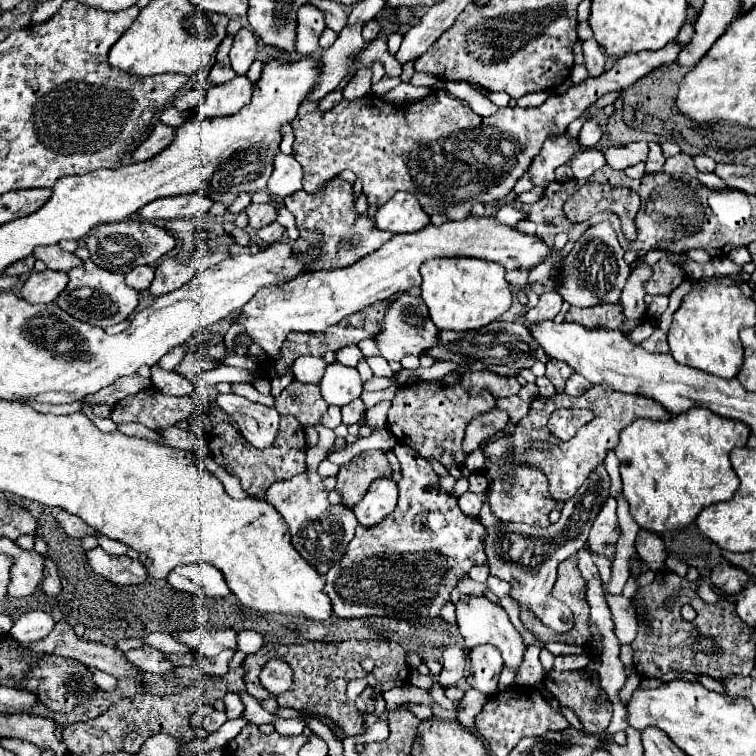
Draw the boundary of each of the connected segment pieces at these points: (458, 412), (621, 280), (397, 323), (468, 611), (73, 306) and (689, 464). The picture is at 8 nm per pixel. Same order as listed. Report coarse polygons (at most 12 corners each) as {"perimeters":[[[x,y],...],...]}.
{"perimeters":[[[435,380],[399,388],[387,426],[397,442],[461,466],[467,424],[489,392]],[[609,222],[565,256],[559,294],[573,306],[613,304],[629,264]],[[399,294],[375,338],[401,362],[435,348],[439,330],[423,298]],[[485,596],[455,602],[467,648],[495,644],[517,670],[525,644],[507,612]],[[91,260],[69,272],[57,304],[107,328],[127,320],[139,294],[125,274]],[[691,408],[615,448],[633,520],[691,524],[733,498],[747,424]]]}

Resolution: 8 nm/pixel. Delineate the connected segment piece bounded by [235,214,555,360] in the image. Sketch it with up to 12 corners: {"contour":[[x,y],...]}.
{"contour":[[493,214],[395,234],[351,268],[263,288],[237,324],[273,360],[321,332],[421,286],[429,258],[507,270],[553,246]]}

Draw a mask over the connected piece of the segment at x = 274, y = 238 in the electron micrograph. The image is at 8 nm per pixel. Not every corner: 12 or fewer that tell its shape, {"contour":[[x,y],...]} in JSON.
{"contour":[[279,222],[257,230],[265,244],[279,242],[285,228]]}

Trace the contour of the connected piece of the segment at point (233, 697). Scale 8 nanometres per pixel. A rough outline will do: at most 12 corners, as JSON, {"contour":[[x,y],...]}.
{"contour":[[225,694],[227,718],[239,718],[245,710],[239,694]]}

